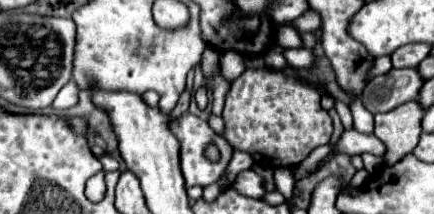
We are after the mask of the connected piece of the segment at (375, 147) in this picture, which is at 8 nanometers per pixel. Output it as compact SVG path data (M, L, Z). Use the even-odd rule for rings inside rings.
M347 129L347 131L343 131L343 135L337 141L335 149L320 163L319 168L337 153L347 153L347 155L371 153L371 155L385 157L385 145L375 135L363 135L363 133L355 131L355 129Z

